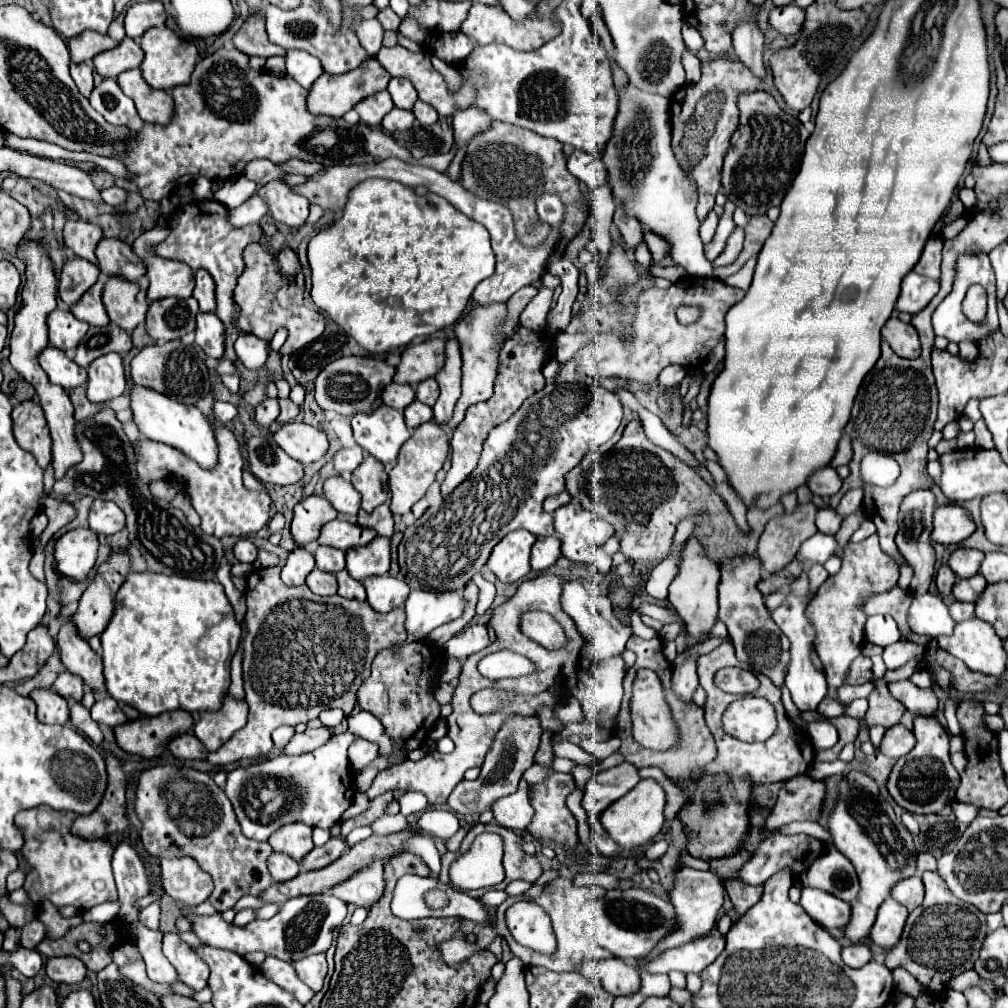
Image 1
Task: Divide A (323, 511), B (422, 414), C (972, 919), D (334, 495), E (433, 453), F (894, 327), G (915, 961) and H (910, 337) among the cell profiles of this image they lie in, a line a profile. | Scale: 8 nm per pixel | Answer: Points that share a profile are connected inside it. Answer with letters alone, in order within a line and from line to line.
A
B
C G
D
E
F H

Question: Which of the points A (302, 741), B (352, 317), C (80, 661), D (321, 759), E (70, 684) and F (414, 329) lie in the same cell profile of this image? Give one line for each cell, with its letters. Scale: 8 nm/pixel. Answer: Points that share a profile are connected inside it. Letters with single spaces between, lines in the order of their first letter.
A
B F
C
D
E

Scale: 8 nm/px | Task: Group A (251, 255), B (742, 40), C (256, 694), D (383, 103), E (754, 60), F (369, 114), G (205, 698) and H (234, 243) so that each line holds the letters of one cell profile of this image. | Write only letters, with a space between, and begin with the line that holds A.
A
B E
C
D F
G
H

